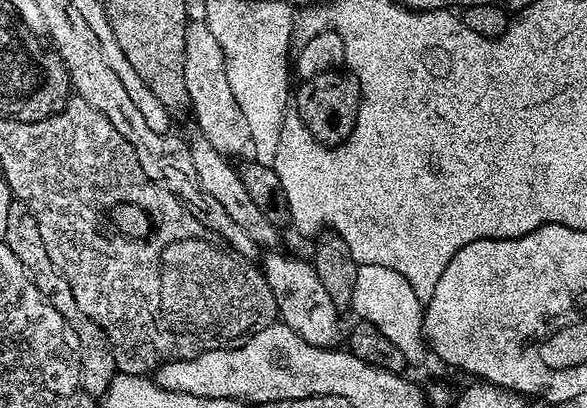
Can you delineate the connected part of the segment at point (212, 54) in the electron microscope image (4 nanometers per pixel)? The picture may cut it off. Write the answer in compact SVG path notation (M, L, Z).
M203 20L189 21L188 31L184 36L184 75L186 76L186 92L190 92L190 114L196 117L195 129L218 152L229 160L244 160L254 148L254 140L250 140L250 128L246 124L246 116L238 108L238 100L234 100L234 92L230 92L230 80L226 80L224 53L214 40L214 32L210 32L208 23Z

